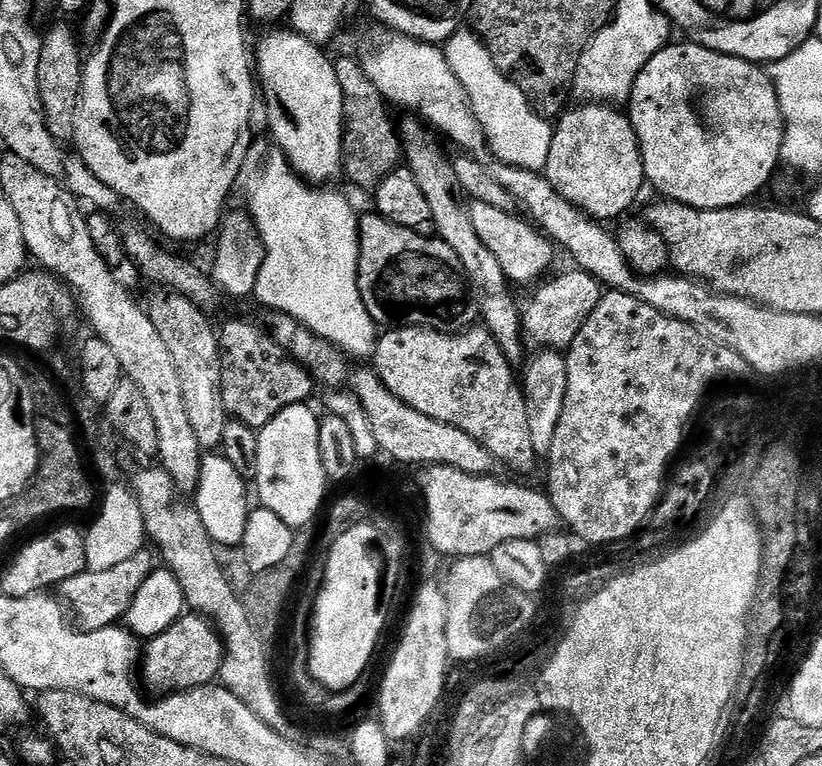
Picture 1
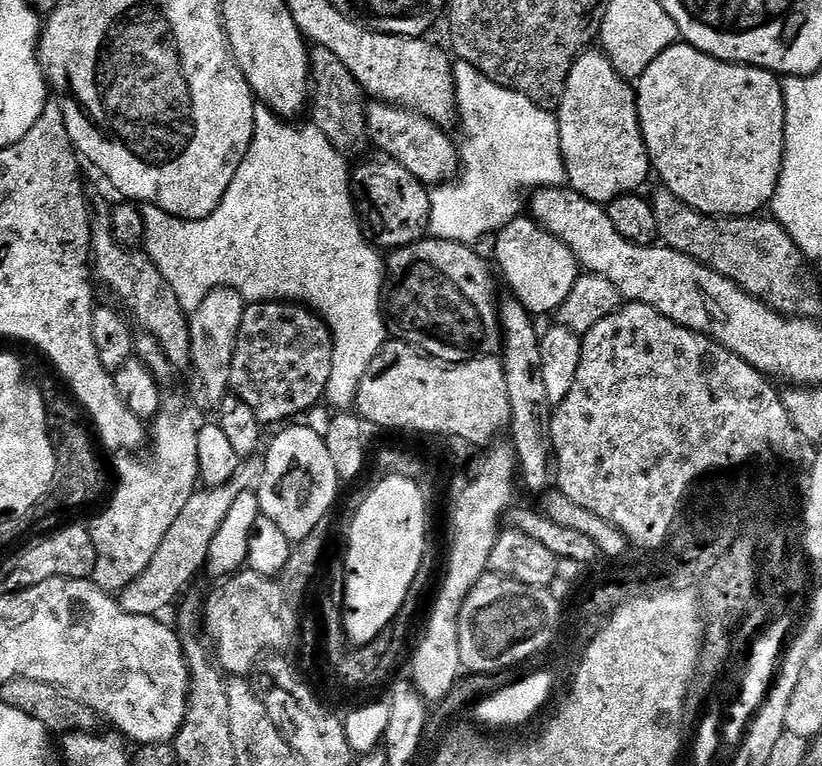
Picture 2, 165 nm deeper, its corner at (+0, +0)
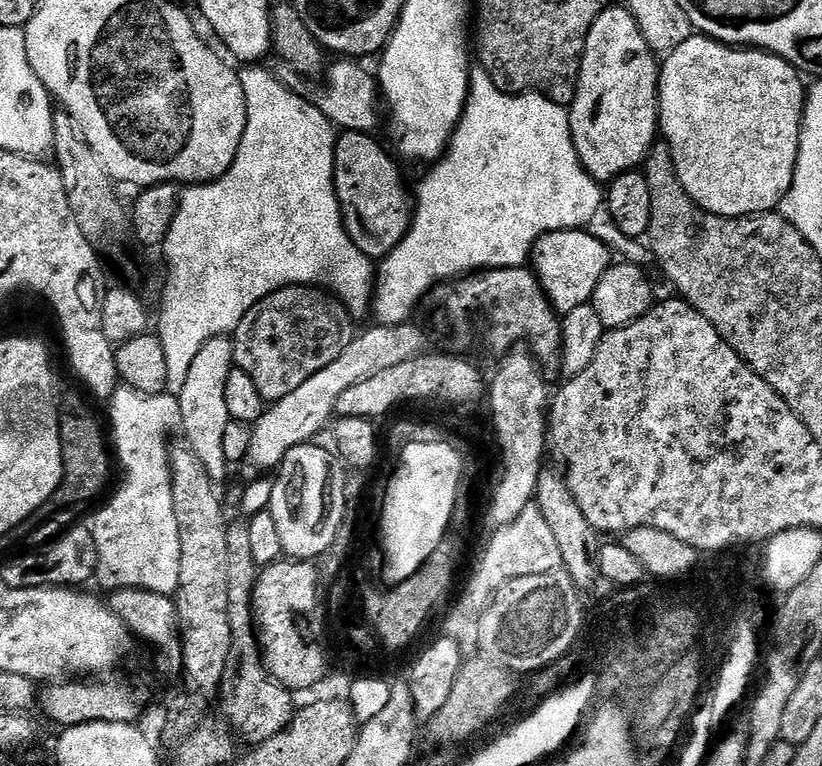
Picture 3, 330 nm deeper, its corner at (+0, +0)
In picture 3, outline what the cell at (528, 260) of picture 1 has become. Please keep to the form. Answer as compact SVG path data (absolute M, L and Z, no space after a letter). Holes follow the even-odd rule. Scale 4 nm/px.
M567 228L564 232L547 232L532 247L530 257L530 267L540 280L546 298L560 314L589 303L602 274L606 274L612 263L614 256L611 250L598 237L591 236L588 230L579 228Z

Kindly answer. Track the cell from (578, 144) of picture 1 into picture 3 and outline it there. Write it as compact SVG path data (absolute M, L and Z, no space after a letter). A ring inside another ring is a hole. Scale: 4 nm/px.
M627 7L607 8L598 14L594 26L590 26L584 57L580 60L576 97L568 114L574 150L584 169L601 182L611 182L622 174L637 171L648 157L648 151L657 143L659 110L660 64L657 53L642 38L642 32Z

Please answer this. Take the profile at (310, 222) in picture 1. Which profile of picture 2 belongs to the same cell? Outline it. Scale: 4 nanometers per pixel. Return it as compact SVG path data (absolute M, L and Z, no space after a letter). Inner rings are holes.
M258 106L255 110L254 138L251 140L250 149L247 150L242 166L238 166L238 174L234 174L234 182L230 182L230 190L226 190L218 210L214 210L214 214L210 214L201 220L183 220L159 210L153 211L151 213L153 216L151 214L145 215L143 251L152 259L154 266L158 266L158 274L162 274L162 278L166 278L166 282L170 282L170 290L174 290L174 298L178 298L178 306L182 306L182 310L186 313L191 314L194 310L198 310L198 306L202 306L202 301L206 299L206 294L210 294L216 288L232 288L245 302L278 300L295 302L311 308L317 316L326 322L326 326L332 335L334 362L332 363L332 373L326 393L327 403L333 409L348 410L355 405L358 386L362 382L362 374L366 374L370 362L374 362L378 350L382 350L384 341L390 336L390 328L386 323L385 313L382 311L386 260L377 249L368 243L364 231L360 228L358 217L355 214L344 216L344 200L346 204L346 168L344 172L344 166L348 164L347 157L338 154L336 148L330 145L330 140L315 125L298 125L281 119L266 107Z

